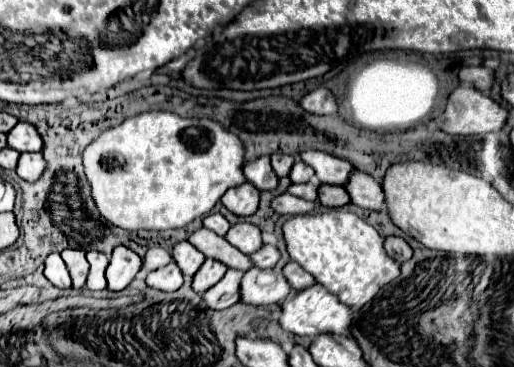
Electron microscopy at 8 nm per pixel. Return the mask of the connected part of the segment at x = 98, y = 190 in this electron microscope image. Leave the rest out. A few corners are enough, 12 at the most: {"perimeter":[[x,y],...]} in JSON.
{"perimeter":[[147,111],[83,153],[99,213],[175,229],[247,183],[213,119]]}

